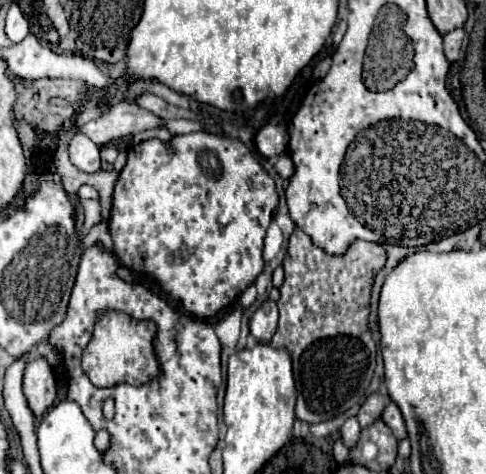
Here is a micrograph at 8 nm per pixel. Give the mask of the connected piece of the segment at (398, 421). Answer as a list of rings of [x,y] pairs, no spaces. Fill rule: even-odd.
[[[392,401],[388,403],[388,407],[386,407],[384,413],[382,413],[382,419],[384,419],[384,423],[392,429],[392,433],[394,433],[396,439],[406,439],[404,419],[402,419],[402,413],[400,413],[400,409],[398,409],[396,403],[392,403]]]

